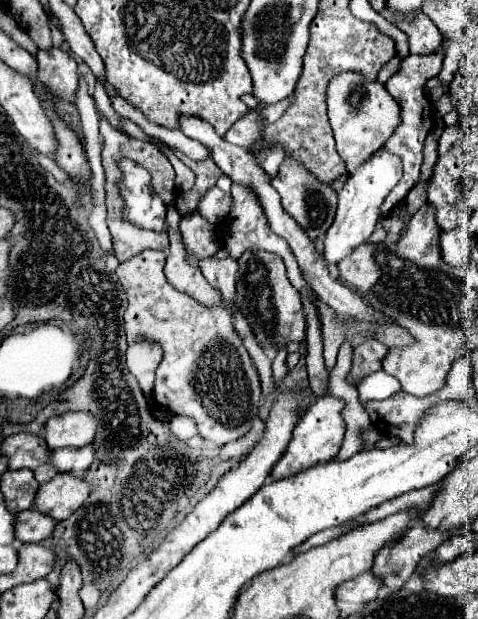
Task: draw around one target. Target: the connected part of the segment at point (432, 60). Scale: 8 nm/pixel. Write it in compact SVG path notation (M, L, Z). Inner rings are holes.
M443 47L437 49L435 53L429 53L429 55L407 55L403 61L401 61L401 69L385 83L385 89L393 95L393 99L399 103L401 107L401 123L399 127L393 133L393 137L381 147L381 149L387 149L391 153L397 153L403 161L403 177L401 181L391 189L389 197L385 197L383 205L381 205L381 215L387 215L395 209L395 205L407 197L409 189L417 183L419 179L419 169L421 169L421 163L423 163L423 141L433 125L431 121L431 103L429 99L425 97L425 83L427 79L435 77L439 71L441 71L441 65L443 65L443 57L445 57L445 51Z

